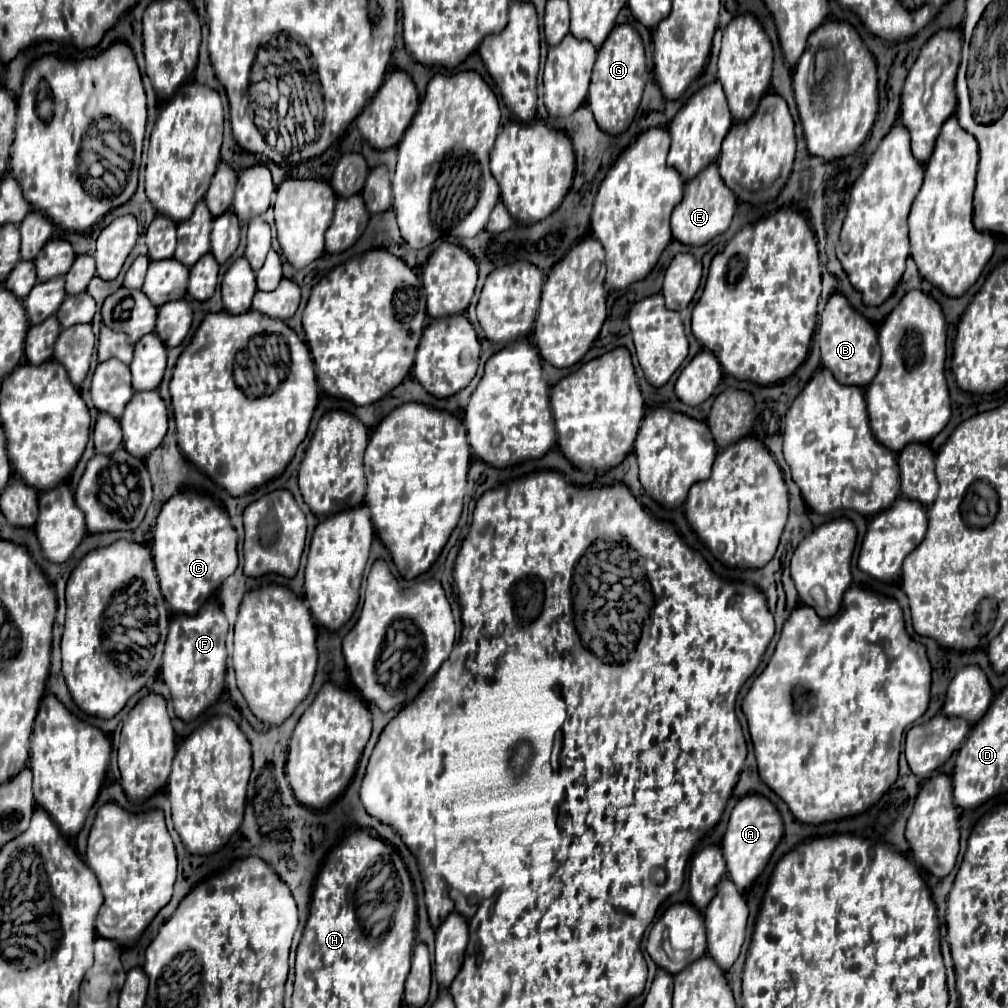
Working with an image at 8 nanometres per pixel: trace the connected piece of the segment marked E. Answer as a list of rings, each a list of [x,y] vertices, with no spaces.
[[[713,163],[709,165],[709,169],[703,169],[697,177],[693,177],[693,181],[685,183],[683,201],[677,205],[677,209],[673,209],[671,215],[673,237],[687,245],[703,245],[711,241],[715,235],[727,231],[735,207],[737,207],[735,193],[725,185],[725,181],[721,181],[721,175],[717,173],[717,165]]]

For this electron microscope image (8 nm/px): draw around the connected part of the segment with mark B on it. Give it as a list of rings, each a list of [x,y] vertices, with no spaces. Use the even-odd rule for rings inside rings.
[[[833,293],[821,313],[821,323],[817,329],[817,339],[821,345],[821,365],[827,367],[835,379],[843,385],[867,387],[879,369],[879,343],[873,323],[861,317],[847,301],[843,293]]]

